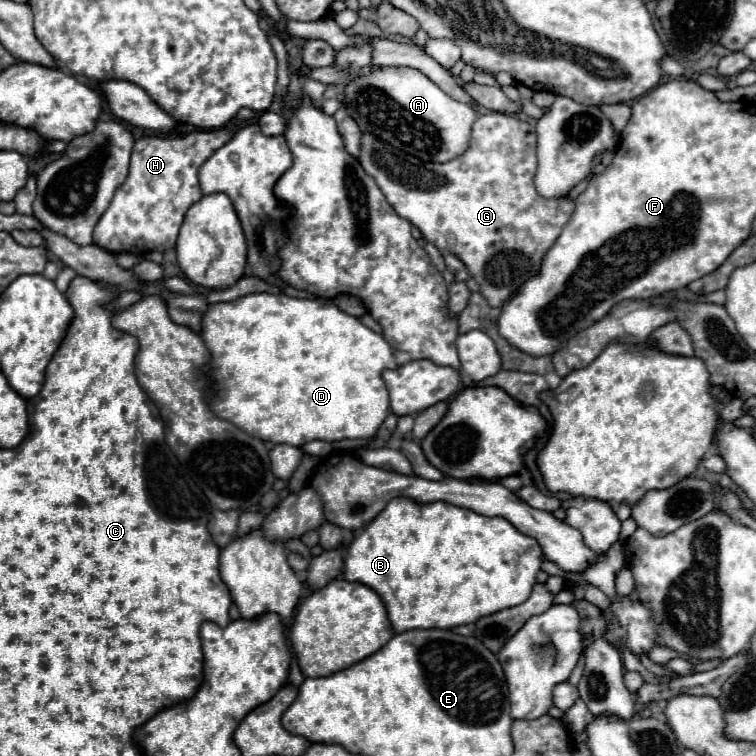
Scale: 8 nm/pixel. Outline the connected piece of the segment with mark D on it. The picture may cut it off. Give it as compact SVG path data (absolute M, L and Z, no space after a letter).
M253 293L253 295L239 297L239 301L215 303L203 315L201 337L207 345L207 349L211 351L211 363L205 367L213 381L213 387L215 387L215 397L211 399L211 409L217 417L231 421L233 425L237 425L251 437L259 437L259 439L271 441L271 443L287 443L287 445L295 445L295 447L303 447L305 443L309 443L313 439L321 439L321 441L329 441L329 443L341 441L341 439L369 439L377 433L379 425L385 421L385 417L389 413L389 395L387 395L387 387L381 379L381 373L385 369L397 369L391 345L385 341L383 335L365 327L357 317L341 311L331 299L299 299L299 297L273 295L273 293Z

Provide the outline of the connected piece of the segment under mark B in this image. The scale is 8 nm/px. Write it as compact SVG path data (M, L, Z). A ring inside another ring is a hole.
M397 497L351 541L345 553L345 579L359 581L379 593L395 633L409 629L453 629L527 601L541 561L541 545L533 537L519 533L503 517L485 517L445 501L417 503Z

